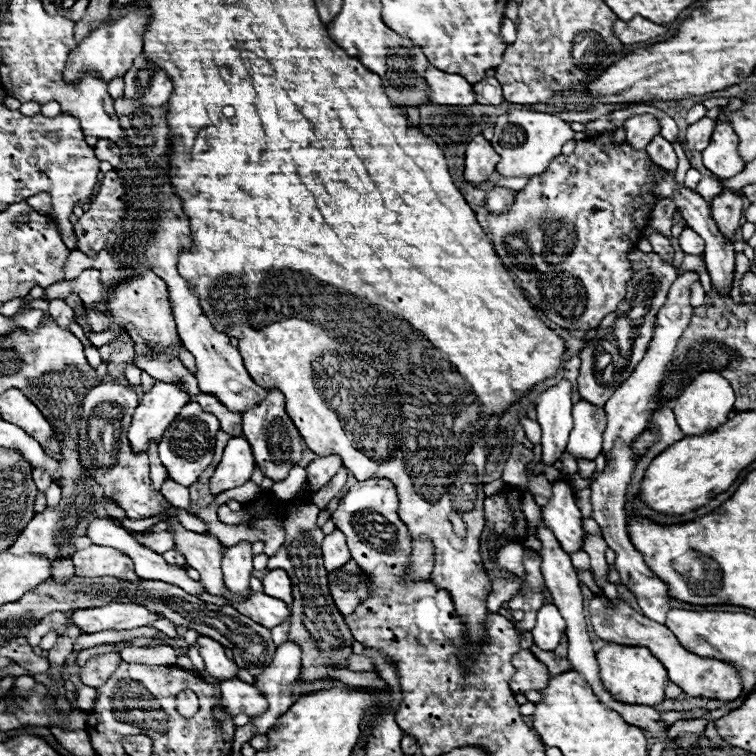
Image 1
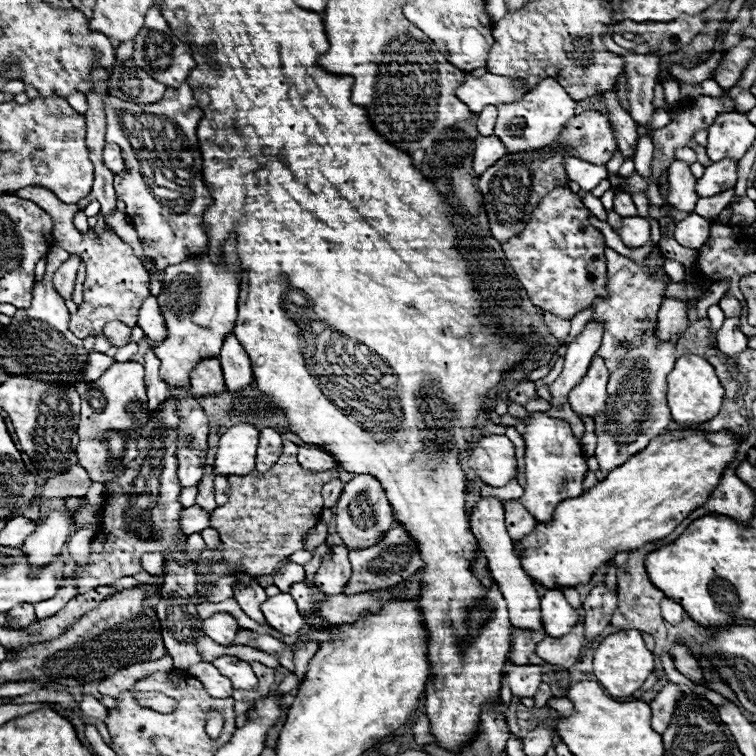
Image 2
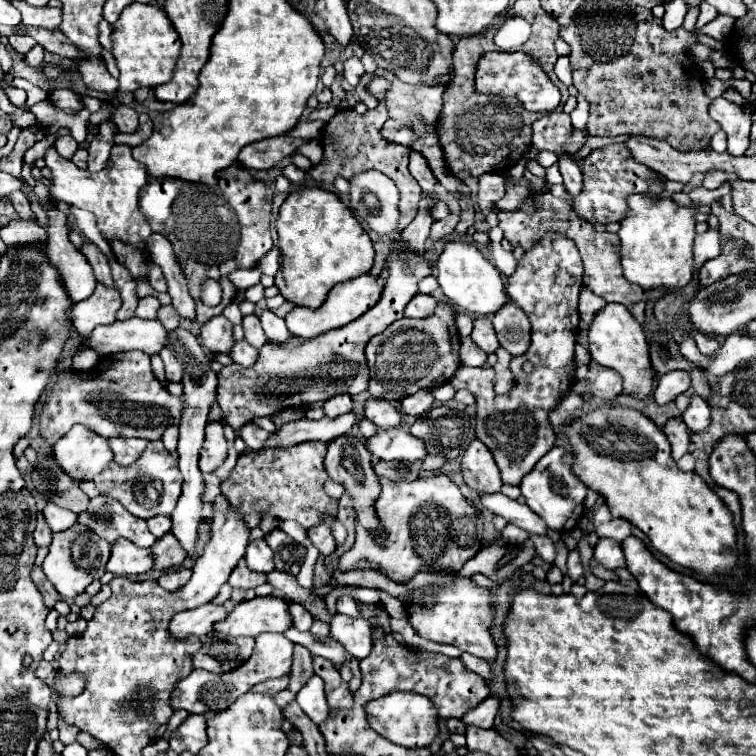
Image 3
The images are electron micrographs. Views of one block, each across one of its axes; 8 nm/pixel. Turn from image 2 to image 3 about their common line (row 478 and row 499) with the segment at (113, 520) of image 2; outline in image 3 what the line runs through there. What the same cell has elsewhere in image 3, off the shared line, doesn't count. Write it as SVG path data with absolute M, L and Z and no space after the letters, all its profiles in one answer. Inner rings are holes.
M162 440L150 442L142 456L130 464L130 466L118 466L116 462L110 462L96 478L94 484L100 490L100 494L110 496L118 500L128 512L132 512L138 518L152 518L158 514L172 514L172 508L176 506L176 500L182 492L182 476L176 468L176 450L166 450Z

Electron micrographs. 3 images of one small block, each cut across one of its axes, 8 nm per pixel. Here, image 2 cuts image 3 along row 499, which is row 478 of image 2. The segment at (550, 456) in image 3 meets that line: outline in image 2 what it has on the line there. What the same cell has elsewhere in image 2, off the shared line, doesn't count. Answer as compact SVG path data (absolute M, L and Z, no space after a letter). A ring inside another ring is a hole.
M532 412L524 420L524 496L520 498L526 506L526 510L538 520L548 522L552 518L552 510L556 508L556 502L562 502L564 498L572 498L576 494L582 494L582 482L588 472L586 454L582 450L582 444L574 436L570 424L566 420L550 418L544 412Z

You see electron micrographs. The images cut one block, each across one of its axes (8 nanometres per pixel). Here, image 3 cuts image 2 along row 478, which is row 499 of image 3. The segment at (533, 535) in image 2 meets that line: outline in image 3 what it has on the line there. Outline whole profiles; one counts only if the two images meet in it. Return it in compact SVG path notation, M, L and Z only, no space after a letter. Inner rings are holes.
M600 406L600 408L596 408L596 410L590 410L588 414L576 418L570 426L564 428L564 434L568 436L570 446L572 446L572 452L574 452L572 474L574 474L586 488L594 490L596 494L600 494L600 496L604 498L604 502L608 504L610 514L612 514L614 518L624 518L624 520L628 520L632 526L640 528L640 530L650 538L652 546L654 546L660 554L664 554L664 556L670 558L672 562L676 562L676 564L680 564L680 566L686 566L686 568L690 568L690 570L694 570L694 572L698 572L698 574L702 574L702 576L710 576L710 574L716 574L716 572L726 574L726 572L730 572L730 570L736 566L736 560L738 560L738 558L736 558L736 530L734 530L732 514L724 508L724 502L704 484L704 480L700 480L700 476L696 476L696 472L682 472L682 470L678 468L678 464L676 464L674 458L670 456L668 438L664 436L664 432L662 432L650 418L646 418L642 412L638 412L638 410L634 410L634 408Z

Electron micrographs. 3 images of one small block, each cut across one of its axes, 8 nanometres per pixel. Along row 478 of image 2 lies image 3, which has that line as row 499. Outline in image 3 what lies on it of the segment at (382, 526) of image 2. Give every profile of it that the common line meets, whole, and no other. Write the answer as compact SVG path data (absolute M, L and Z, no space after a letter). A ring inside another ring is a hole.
M340 436L332 442L328 442L328 454L324 460L324 468L328 472L328 476L342 484L344 490L350 494L352 498L352 510L356 514L356 520L360 522L362 528L366 528L368 532L372 532L374 536L384 534L386 530L382 528L380 520L376 518L376 510L374 510L374 502L380 496L380 482L378 476L372 470L372 462L370 462L370 454L364 448L364 438L356 438L356 436Z

